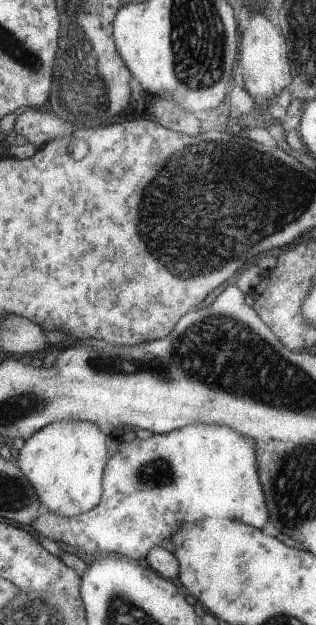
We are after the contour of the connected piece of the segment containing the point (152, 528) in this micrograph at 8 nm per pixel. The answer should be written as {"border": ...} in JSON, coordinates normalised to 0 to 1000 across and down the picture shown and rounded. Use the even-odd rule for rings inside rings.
{"border":[[[680,678],[595,680],[535,693],[484,693],[465,704],[373,704],[361,709],[348,741],[335,742],[323,800],[307,811],[212,829],[130,818],[95,840],[171,867],[206,869],[269,885],[354,882],[415,894],[456,894],[481,875],[509,875],[516,864],[532,864],[563,845],[566,829],[576,830],[589,822],[633,829],[750,832],[823,848],[854,826],[845,826],[842,797],[820,768],[807,717],[810,706],[801,701]]]}

